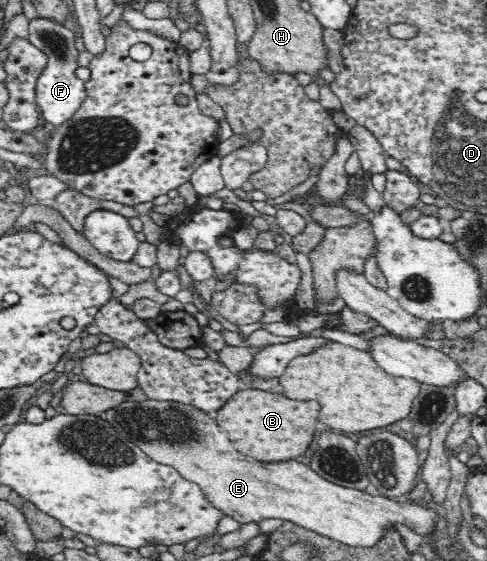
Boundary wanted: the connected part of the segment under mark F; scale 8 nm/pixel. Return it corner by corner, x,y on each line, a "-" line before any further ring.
42,17
28,20
26,39
48,57
46,67
42,69
40,77
36,79
35,100
45,120
54,126
62,125
66,119
70,119
87,97
85,82
75,74
80,67
77,60
80,52
76,48
76,38
77,36
69,24
61,24
51,18

